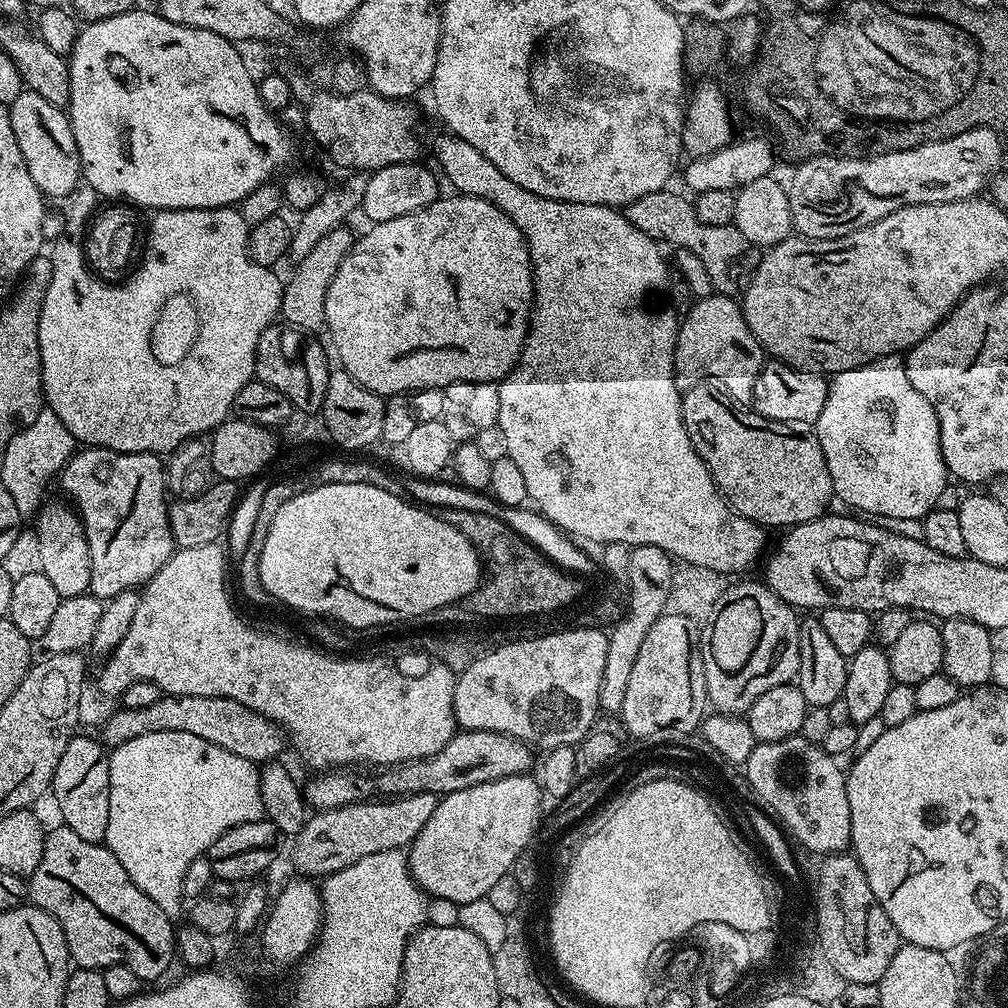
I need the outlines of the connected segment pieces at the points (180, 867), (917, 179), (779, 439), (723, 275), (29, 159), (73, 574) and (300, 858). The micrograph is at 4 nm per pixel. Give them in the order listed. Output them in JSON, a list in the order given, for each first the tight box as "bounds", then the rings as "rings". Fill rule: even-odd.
[{"bounds":[104,732,265,917],"rings":[[[155,732],[154,734],[142,734],[142,738],[130,738],[130,742],[117,744],[111,749],[108,757],[110,762],[110,822],[106,826],[104,840],[109,850],[122,862],[122,870],[130,874],[134,886],[147,894],[167,916],[179,917],[180,903],[186,900],[182,890],[182,878],[186,878],[186,870],[194,858],[205,855],[226,830],[234,826],[242,826],[242,822],[258,822],[265,819],[264,803],[262,802],[262,790],[260,789],[261,769],[253,761],[246,758],[238,758],[238,754],[230,754],[230,750],[222,750],[222,746],[214,746],[214,742],[206,742],[206,738],[198,738],[194,734],[182,734],[181,732]]]},{"bounds":[787,128,1004,240],"rings":[[[992,128],[966,130],[949,140],[939,140],[909,148],[901,152],[885,152],[882,156],[867,158],[849,158],[847,156],[814,156],[805,159],[804,164],[796,168],[792,181],[787,181],[790,218],[795,235],[808,240],[833,240],[850,234],[868,224],[894,214],[894,210],[911,204],[941,204],[955,200],[970,200],[981,195],[989,187],[993,176],[1001,167],[1000,159],[1004,156],[1004,144],[999,132]]]},{"bounds":[680,380,834,530],"rings":[[[702,380],[698,384],[691,385],[683,393],[680,405],[682,406],[682,418],[686,426],[686,434],[690,434],[690,442],[694,446],[698,458],[702,458],[702,462],[710,470],[712,480],[715,482],[720,495],[732,505],[733,512],[740,512],[743,516],[750,518],[755,524],[761,525],[765,529],[780,528],[779,530],[787,530],[794,524],[805,524],[811,520],[816,520],[829,511],[828,503],[834,500],[831,476],[827,469],[826,458],[823,457],[822,446],[819,445],[815,431],[801,430],[797,425],[768,420],[754,410],[745,410],[743,407],[737,406],[724,389],[711,380]]]},{"bounds":[622,191,758,297],"rings":[[[668,191],[642,194],[642,198],[634,198],[634,202],[625,204],[622,211],[630,226],[642,230],[642,234],[646,234],[654,241],[663,242],[665,245],[672,244],[671,246],[676,248],[685,248],[698,254],[699,260],[706,265],[706,270],[710,273],[713,289],[719,295],[735,297],[742,286],[747,285],[758,263],[755,255],[748,256],[748,240],[742,238],[735,223],[726,226],[703,224],[696,216],[691,199],[683,200],[678,193]]]},{"bounds":[7,90,82,198],"rings":[[[27,90],[20,92],[18,98],[14,98],[14,102],[7,105],[7,109],[10,114],[10,126],[14,130],[14,142],[18,142],[18,150],[22,150],[22,158],[26,158],[26,170],[30,170],[30,178],[34,178],[34,186],[38,186],[38,190],[48,198],[71,197],[72,193],[81,187],[82,173],[78,146],[74,142],[72,123],[68,120],[67,111],[46,102],[42,94],[34,94]]]},{"bounds":[34,503,90,598],"rings":[[[45,503],[34,520],[37,528],[36,556],[40,559],[39,571],[44,572],[46,578],[50,578],[54,590],[58,590],[62,598],[85,595],[90,586],[90,546],[86,542],[84,523],[65,504]]]},{"bounds":[292,792,438,878],"rings":[[[420,792],[418,795],[374,801],[356,801],[345,807],[321,809],[315,811],[312,814],[314,816],[309,815],[302,830],[293,837],[292,864],[299,871],[297,873],[306,878],[323,878],[356,864],[367,855],[382,853],[384,850],[403,849],[411,845],[413,838],[426,826],[426,821],[436,809],[438,798],[433,792]]]}]

